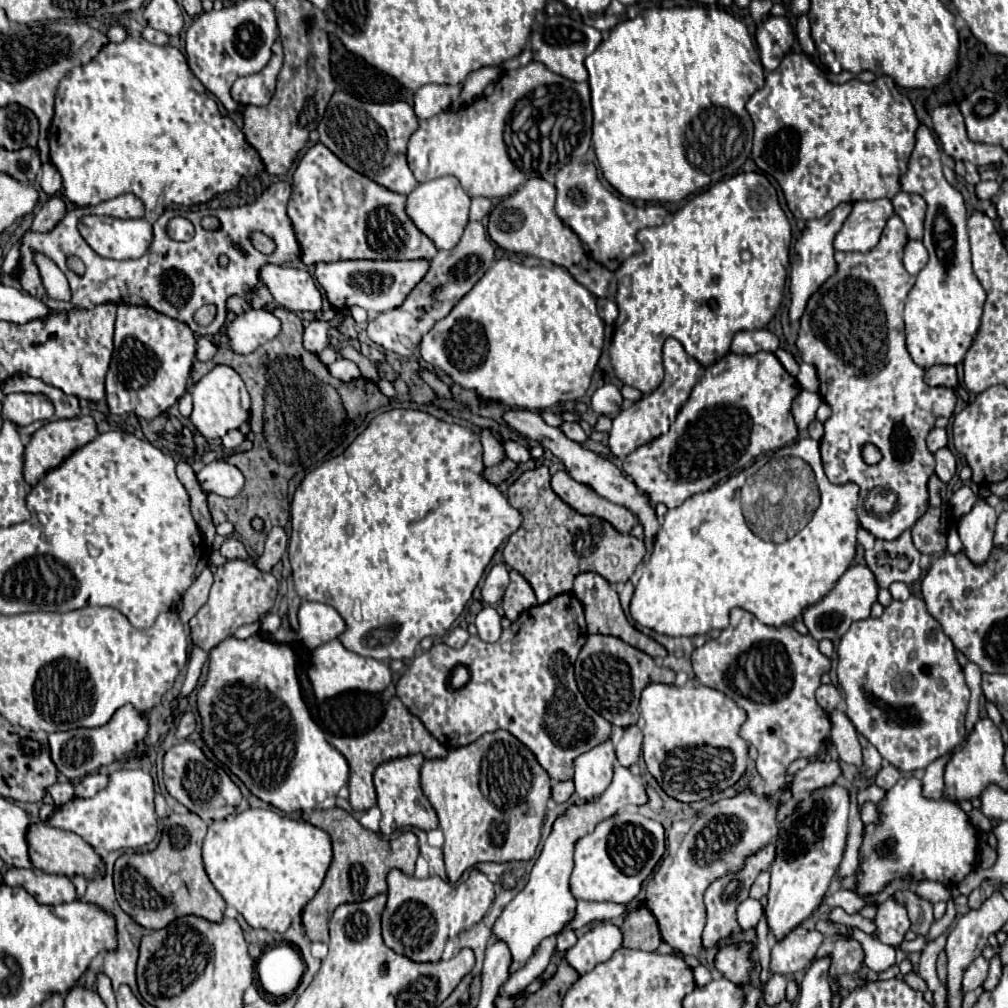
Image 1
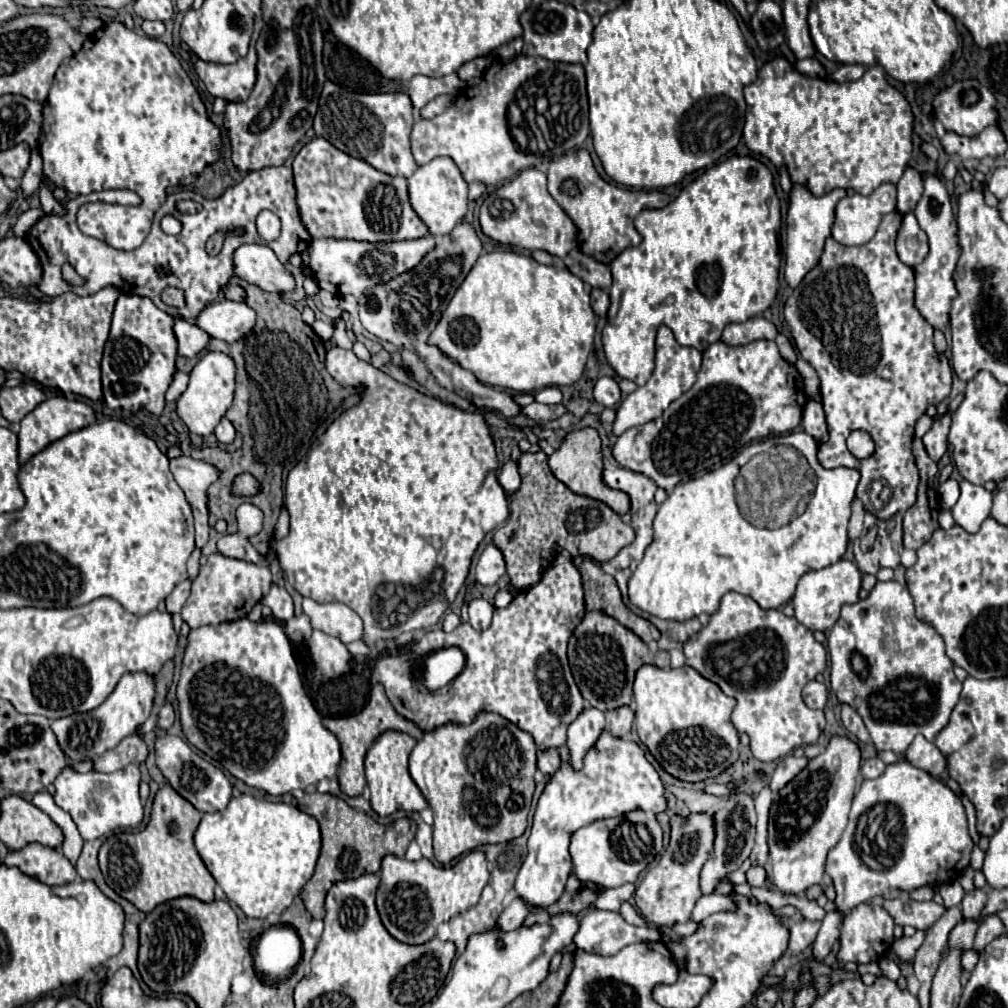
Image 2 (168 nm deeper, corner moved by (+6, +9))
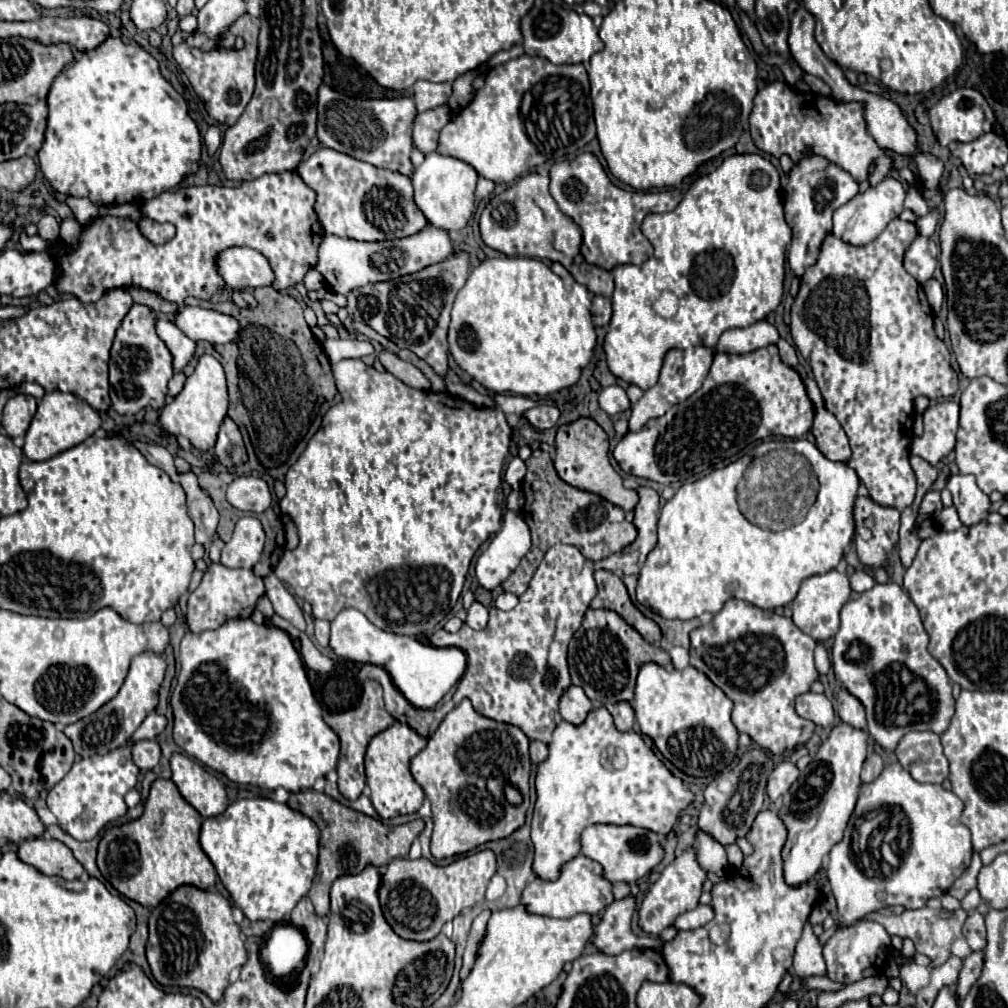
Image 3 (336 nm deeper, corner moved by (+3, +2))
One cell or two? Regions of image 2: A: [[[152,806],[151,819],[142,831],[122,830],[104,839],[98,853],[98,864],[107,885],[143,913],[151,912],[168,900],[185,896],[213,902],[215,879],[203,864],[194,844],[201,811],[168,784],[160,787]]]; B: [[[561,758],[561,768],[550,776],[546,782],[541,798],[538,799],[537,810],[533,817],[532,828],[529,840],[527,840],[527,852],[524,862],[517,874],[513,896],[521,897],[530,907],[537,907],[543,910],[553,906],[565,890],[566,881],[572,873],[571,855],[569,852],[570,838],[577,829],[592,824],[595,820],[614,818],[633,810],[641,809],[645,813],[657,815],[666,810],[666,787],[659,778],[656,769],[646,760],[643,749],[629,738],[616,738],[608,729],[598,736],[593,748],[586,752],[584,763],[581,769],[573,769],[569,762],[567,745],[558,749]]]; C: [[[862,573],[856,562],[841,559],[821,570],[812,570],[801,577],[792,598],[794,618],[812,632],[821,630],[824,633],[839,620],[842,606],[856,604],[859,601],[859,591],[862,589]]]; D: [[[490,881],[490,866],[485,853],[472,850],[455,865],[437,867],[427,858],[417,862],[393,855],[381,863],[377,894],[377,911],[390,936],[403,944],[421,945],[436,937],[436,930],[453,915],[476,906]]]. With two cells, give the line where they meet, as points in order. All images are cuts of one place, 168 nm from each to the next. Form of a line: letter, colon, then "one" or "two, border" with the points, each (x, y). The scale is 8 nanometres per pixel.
A: one
B: one
C: one
D: one

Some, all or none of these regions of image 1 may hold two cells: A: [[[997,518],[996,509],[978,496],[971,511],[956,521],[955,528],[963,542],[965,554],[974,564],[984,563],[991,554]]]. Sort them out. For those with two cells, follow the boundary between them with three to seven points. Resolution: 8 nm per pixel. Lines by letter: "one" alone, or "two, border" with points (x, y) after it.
A: one

